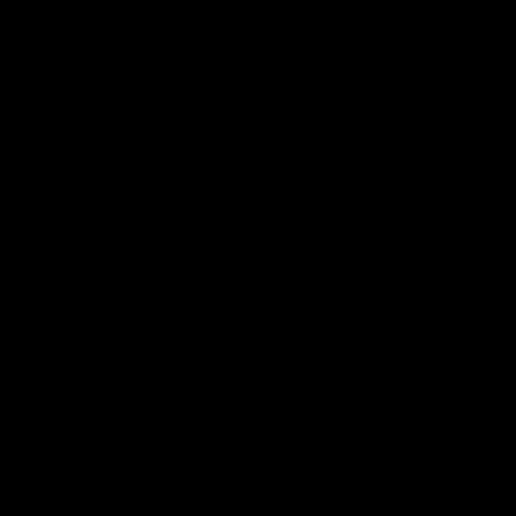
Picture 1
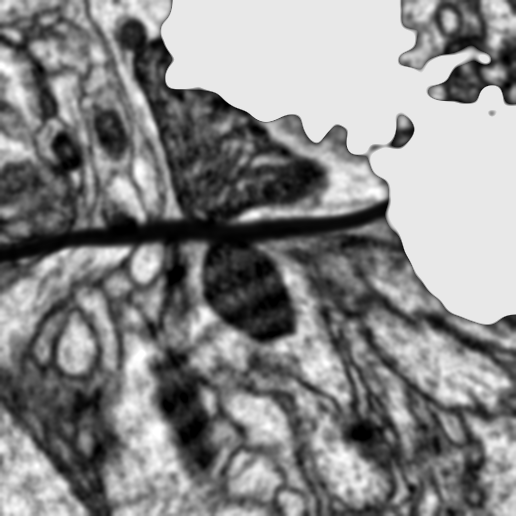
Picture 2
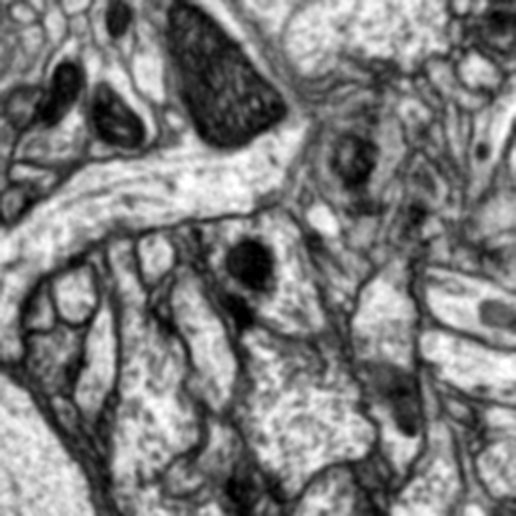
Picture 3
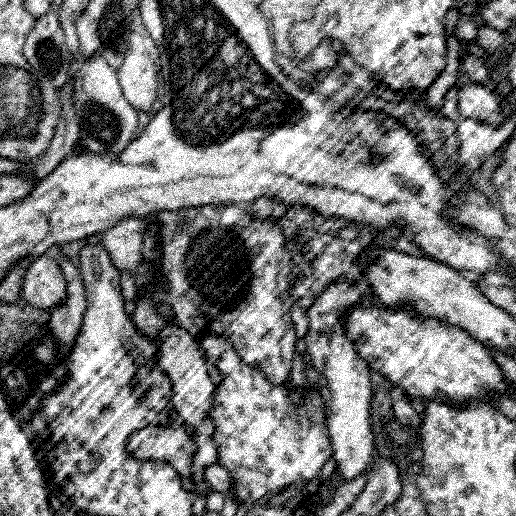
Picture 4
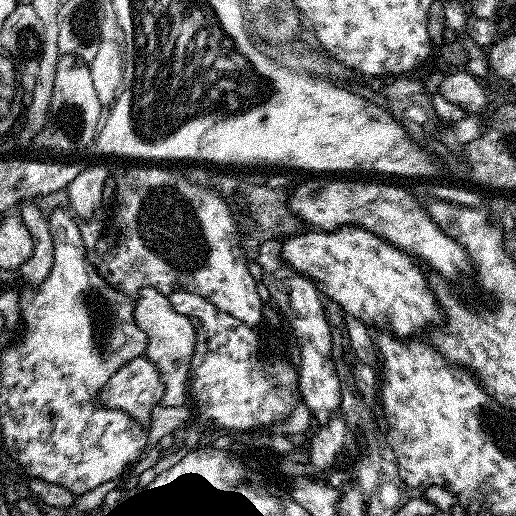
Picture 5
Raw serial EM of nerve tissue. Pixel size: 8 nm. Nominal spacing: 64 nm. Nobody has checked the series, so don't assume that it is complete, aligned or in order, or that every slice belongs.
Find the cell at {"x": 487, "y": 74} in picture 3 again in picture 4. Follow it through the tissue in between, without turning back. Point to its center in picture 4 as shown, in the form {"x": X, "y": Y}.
{"x": 476, "y": 102}

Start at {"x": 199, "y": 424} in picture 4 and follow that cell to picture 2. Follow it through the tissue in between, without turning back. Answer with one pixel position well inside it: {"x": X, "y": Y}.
{"x": 267, "y": 424}

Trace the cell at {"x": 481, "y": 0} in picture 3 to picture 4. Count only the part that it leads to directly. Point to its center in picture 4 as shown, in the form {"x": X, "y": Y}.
{"x": 494, "y": 41}

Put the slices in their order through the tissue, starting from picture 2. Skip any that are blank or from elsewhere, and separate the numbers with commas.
2, 5, 4, 3

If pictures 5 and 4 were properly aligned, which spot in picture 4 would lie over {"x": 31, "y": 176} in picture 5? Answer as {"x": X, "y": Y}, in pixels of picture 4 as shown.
{"x": 63, "y": 221}

